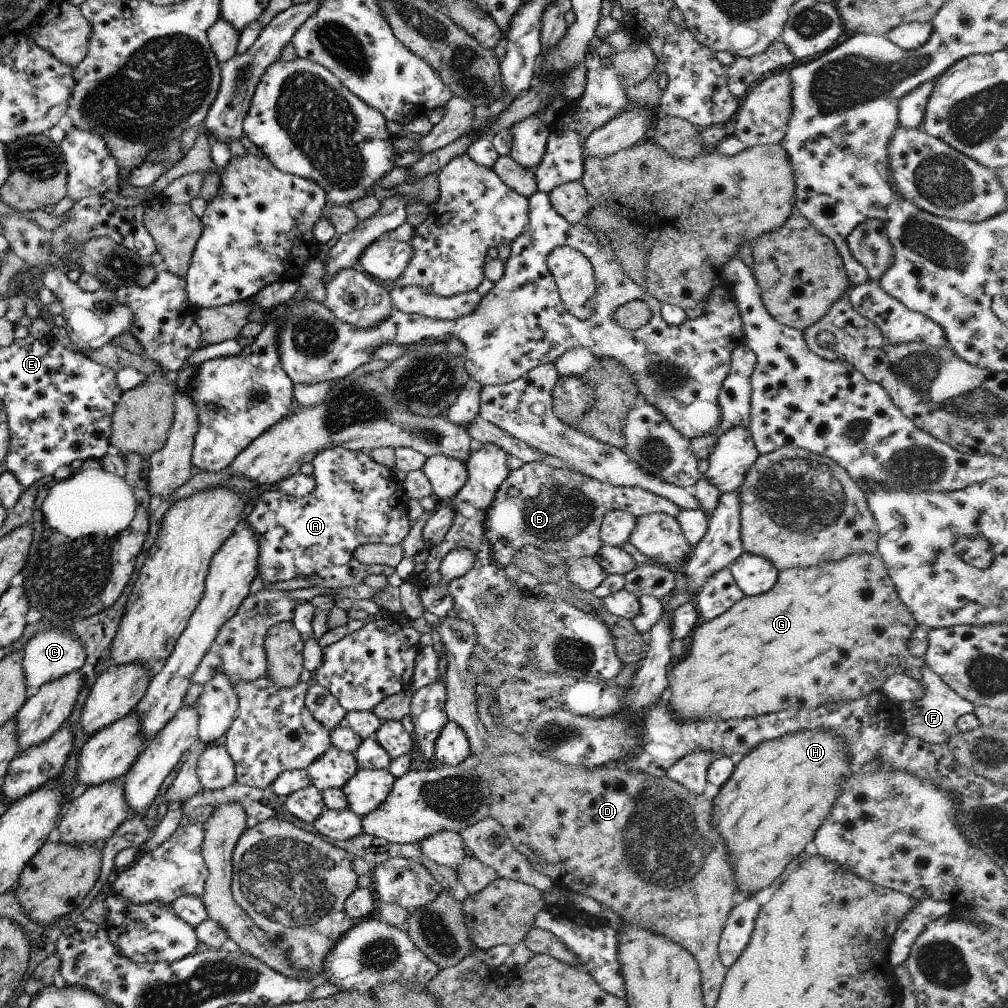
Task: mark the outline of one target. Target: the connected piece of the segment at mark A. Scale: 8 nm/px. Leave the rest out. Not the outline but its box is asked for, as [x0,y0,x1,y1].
[240,445,412,589]

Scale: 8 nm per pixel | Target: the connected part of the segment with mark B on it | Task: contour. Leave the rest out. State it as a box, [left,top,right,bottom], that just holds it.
[483,460,680,567]

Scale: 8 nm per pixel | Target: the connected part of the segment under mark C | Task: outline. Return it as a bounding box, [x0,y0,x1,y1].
[22,628,85,693]

